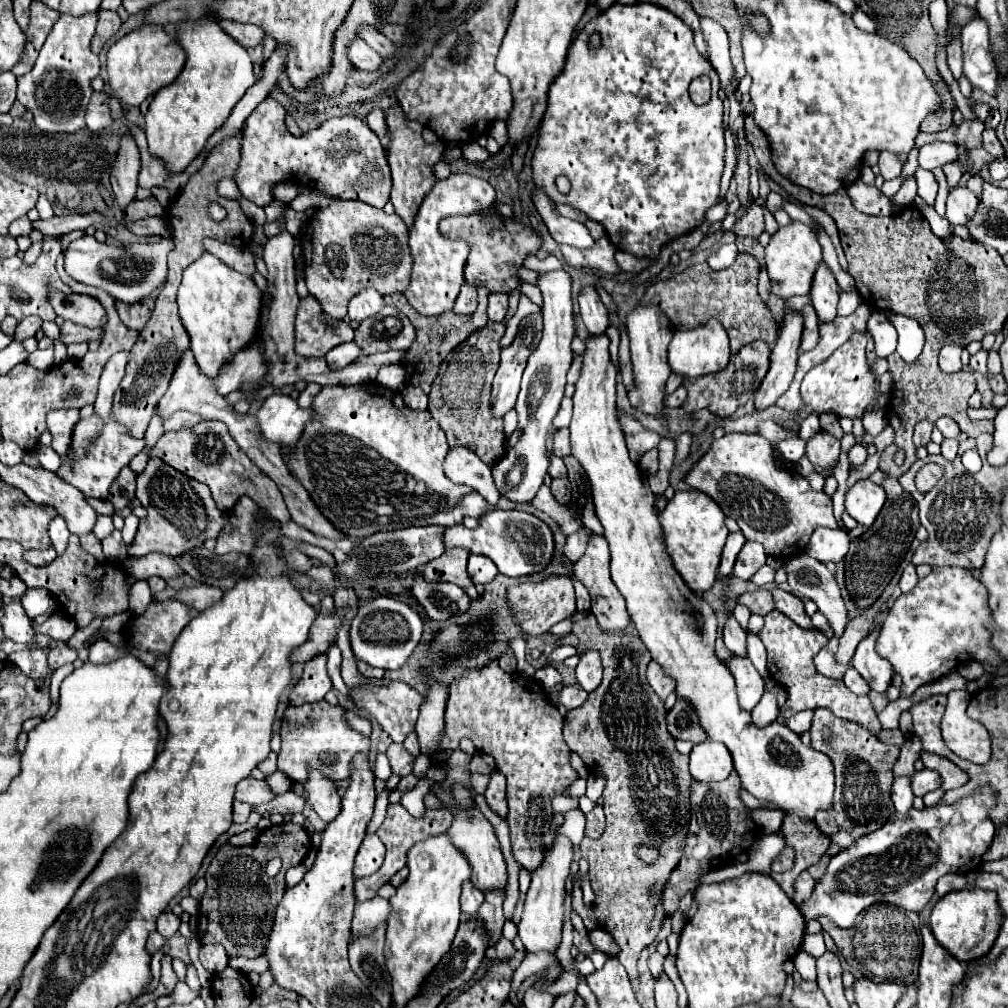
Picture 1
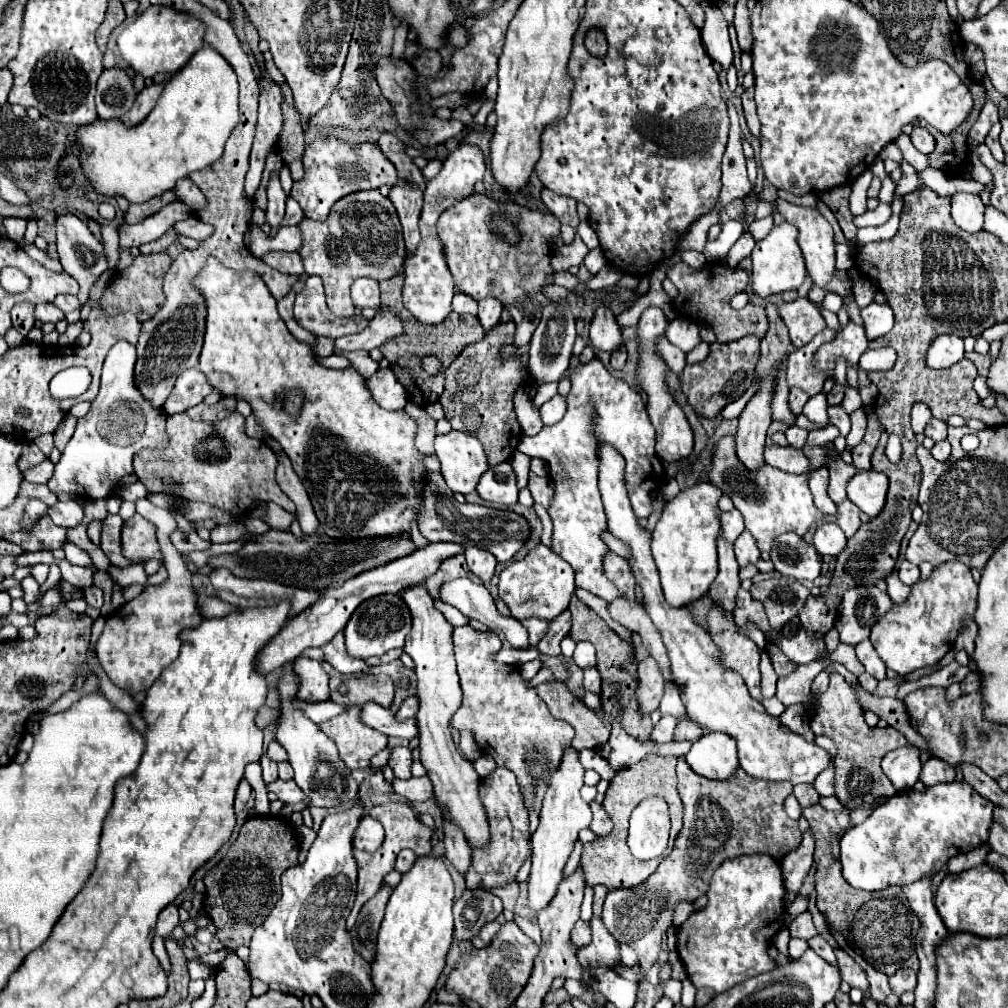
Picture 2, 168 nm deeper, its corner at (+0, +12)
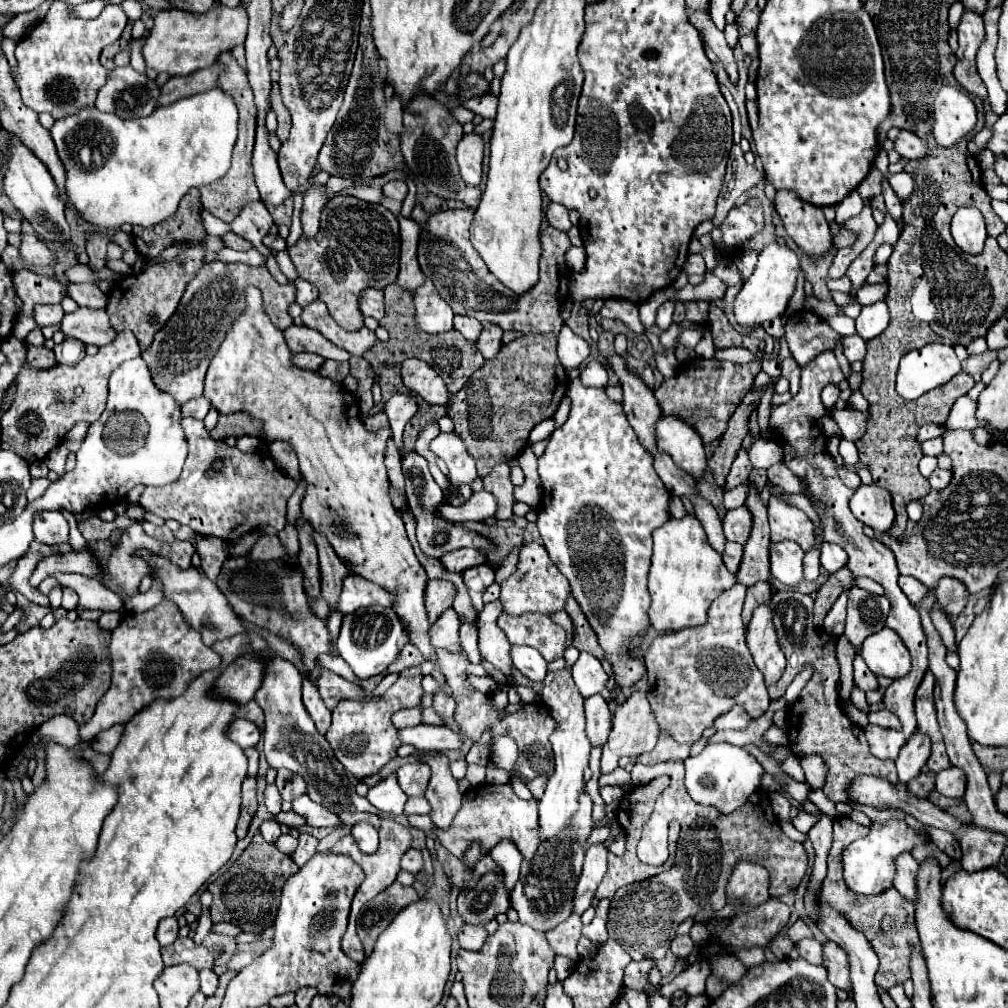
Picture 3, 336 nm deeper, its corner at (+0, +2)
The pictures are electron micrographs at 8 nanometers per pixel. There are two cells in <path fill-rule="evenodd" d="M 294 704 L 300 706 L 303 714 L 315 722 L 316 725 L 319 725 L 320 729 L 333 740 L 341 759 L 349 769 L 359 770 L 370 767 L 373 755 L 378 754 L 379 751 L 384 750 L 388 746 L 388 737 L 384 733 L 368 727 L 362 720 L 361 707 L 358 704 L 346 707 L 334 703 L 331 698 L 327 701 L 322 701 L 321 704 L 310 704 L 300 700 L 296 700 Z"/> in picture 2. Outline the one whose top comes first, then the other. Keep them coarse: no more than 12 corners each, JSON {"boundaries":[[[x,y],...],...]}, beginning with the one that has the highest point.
{"boundaries":[[[331,698],[321,704],[296,700],[303,714],[316,725],[336,717],[346,706]],[[349,705],[319,727],[333,740],[345,766],[370,767],[388,746],[368,727],[361,707]]]}

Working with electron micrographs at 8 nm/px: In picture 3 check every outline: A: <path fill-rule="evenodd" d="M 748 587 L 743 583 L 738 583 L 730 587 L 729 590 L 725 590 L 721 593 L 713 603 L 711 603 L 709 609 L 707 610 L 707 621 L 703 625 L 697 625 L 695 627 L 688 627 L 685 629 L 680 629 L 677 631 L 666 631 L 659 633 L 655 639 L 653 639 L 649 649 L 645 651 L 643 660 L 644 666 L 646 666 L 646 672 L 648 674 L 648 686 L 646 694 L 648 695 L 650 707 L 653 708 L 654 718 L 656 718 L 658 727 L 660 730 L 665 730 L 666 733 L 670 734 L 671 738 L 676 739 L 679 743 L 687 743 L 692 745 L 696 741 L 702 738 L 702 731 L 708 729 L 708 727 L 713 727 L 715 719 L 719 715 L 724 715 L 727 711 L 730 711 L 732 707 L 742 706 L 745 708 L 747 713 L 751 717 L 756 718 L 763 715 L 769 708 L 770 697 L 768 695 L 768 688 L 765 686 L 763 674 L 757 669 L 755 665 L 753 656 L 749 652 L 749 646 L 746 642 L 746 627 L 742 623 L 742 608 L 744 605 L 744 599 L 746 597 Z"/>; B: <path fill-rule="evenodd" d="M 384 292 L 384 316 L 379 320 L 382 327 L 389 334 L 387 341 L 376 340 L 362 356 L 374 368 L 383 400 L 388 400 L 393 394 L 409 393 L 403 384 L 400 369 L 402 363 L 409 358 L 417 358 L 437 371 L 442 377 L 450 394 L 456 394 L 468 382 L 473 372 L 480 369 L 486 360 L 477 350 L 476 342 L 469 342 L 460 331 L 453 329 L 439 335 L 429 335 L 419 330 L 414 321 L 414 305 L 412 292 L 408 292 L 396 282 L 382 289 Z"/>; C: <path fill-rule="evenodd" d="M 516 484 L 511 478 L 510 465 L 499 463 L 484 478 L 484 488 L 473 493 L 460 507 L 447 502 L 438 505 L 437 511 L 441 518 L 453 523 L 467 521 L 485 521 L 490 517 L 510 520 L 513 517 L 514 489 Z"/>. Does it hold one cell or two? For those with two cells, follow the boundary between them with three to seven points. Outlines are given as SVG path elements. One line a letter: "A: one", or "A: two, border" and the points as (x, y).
A: one
B: one
C: two, border (484, 488), (496, 498), (495, 516)

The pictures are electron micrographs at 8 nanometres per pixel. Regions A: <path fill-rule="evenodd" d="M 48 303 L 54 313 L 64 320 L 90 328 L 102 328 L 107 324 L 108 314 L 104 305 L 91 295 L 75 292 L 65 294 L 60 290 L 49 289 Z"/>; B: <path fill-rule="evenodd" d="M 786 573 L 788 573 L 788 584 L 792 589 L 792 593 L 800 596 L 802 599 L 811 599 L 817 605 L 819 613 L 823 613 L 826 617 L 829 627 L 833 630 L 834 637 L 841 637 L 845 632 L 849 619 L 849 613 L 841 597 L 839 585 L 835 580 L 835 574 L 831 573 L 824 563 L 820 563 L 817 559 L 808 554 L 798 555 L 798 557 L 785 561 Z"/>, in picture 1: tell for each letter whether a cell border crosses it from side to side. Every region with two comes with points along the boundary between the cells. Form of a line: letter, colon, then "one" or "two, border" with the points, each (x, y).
A: one
B: one

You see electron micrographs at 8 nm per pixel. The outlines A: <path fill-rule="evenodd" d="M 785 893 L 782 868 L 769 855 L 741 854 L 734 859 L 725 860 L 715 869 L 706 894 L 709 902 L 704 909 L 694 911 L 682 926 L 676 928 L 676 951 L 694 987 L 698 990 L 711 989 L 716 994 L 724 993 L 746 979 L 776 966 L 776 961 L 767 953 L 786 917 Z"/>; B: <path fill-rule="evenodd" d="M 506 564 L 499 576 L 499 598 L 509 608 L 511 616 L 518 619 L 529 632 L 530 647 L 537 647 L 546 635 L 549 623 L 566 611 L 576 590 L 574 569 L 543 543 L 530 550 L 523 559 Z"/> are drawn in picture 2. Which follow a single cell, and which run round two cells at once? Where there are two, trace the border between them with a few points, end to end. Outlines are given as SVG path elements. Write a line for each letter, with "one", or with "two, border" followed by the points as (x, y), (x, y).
A: one
B: two, border (520, 620), (523, 617), (533, 615), (543, 617), (549, 622)

